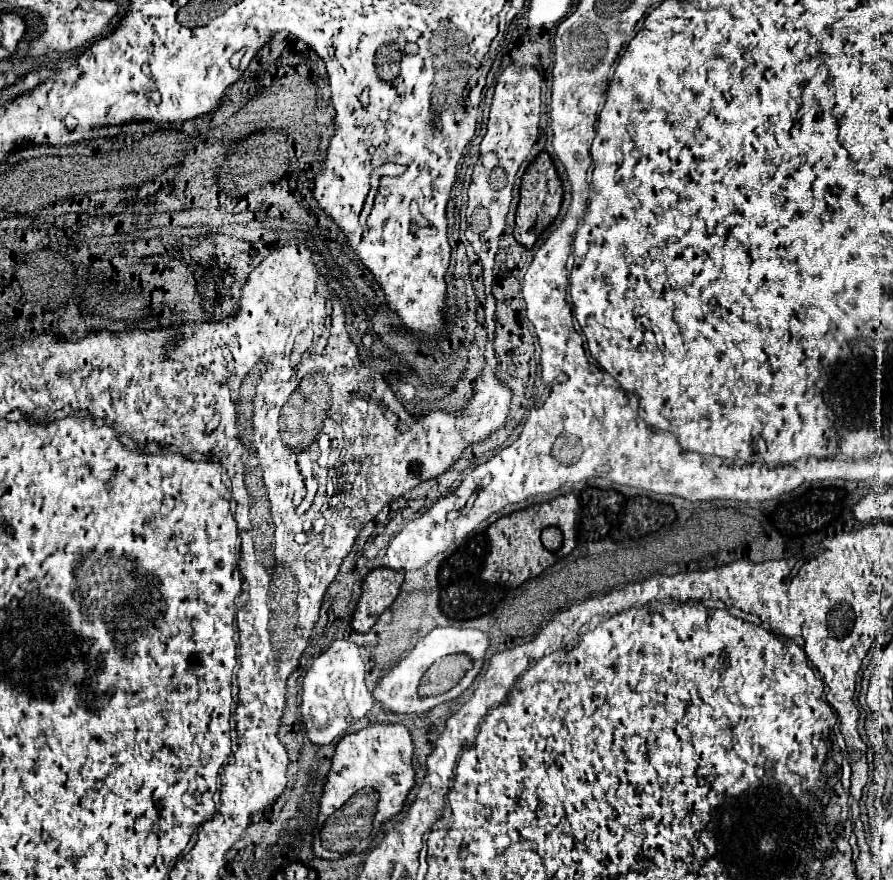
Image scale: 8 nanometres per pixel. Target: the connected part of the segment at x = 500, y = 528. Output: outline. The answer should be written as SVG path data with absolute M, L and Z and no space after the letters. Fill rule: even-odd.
M567 493L567 495L553 499L551 503L535 503L535 505L529 505L527 509L515 511L511 515L497 519L495 523L491 523L487 529L491 551L489 551L489 557L481 571L481 577L489 583L499 583L505 587L519 587L523 581L539 575L543 569L551 567L557 559L571 553L577 545L575 509L579 509L579 501L575 501L575 493ZM549 525L559 527L565 535L561 549L555 553L547 551L541 543L541 531Z

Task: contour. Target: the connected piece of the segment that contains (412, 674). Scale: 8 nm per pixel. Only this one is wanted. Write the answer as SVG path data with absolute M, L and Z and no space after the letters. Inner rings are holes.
M447 625L447 627L435 627L429 635L425 635L415 645L415 649L405 659L401 659L391 671L385 673L385 677L381 679L381 683L377 685L377 689L373 691L373 695L375 695L377 701L383 703L385 709L391 709L391 711L397 711L397 713L423 713L423 711L439 705L439 703L451 701L451 699L459 697L473 683L473 679L479 675L479 671L483 667L483 657L485 657L487 649L489 649L489 641L491 641L491 637L485 631L479 631L479 629L451 627L451 625ZM461 651L467 653L467 655L471 655L471 659L473 659L471 669L467 669L467 673L461 677L461 681L453 689L449 689L447 693L441 693L437 697L421 697L419 695L419 683L421 683L421 677L427 673L427 669L437 659L441 659L441 657L445 657L449 653L461 653Z

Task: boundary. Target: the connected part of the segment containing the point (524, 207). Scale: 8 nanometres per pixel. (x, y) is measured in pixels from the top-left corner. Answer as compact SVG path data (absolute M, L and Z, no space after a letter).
M543 151L529 165L529 169L525 171L523 181L521 181L521 199L519 199L519 207L517 207L517 215L515 215L515 231L513 231L515 239L523 247L531 249L535 245L535 241L539 239L539 235L551 225L551 221L559 213L561 201L563 201L561 181L557 177L557 171L555 171L555 165L553 165L551 157Z

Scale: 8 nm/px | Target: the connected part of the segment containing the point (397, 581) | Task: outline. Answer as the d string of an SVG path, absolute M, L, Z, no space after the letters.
M389 567L373 569L363 583L363 593L353 615L351 627L359 633L367 633L379 615L393 605L399 595L403 583L403 571L395 571Z

